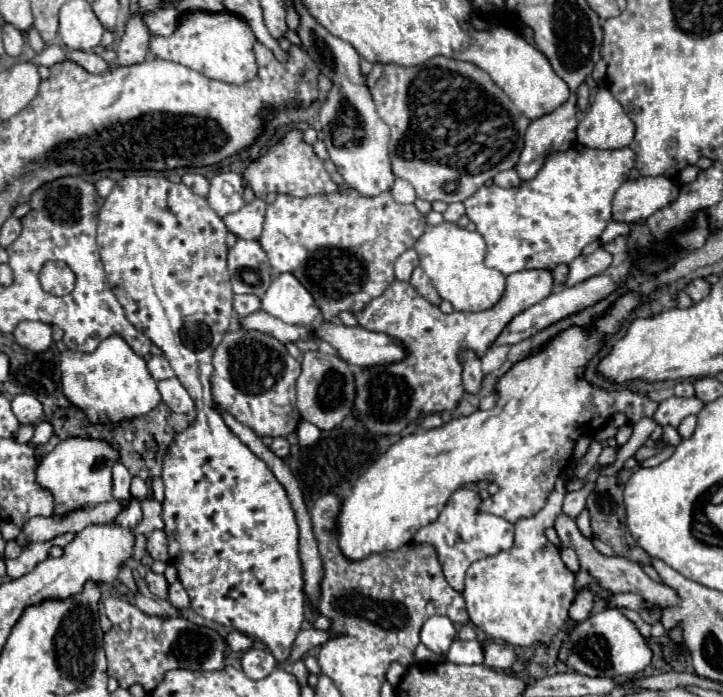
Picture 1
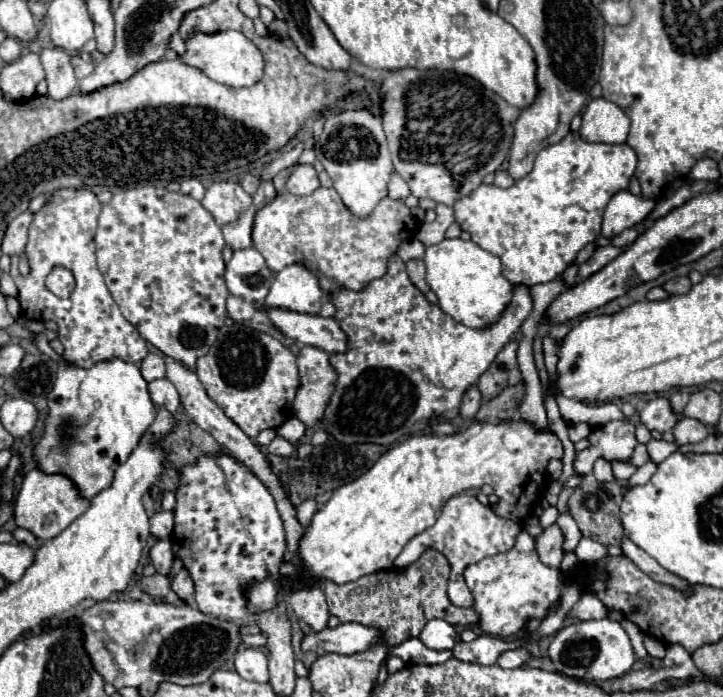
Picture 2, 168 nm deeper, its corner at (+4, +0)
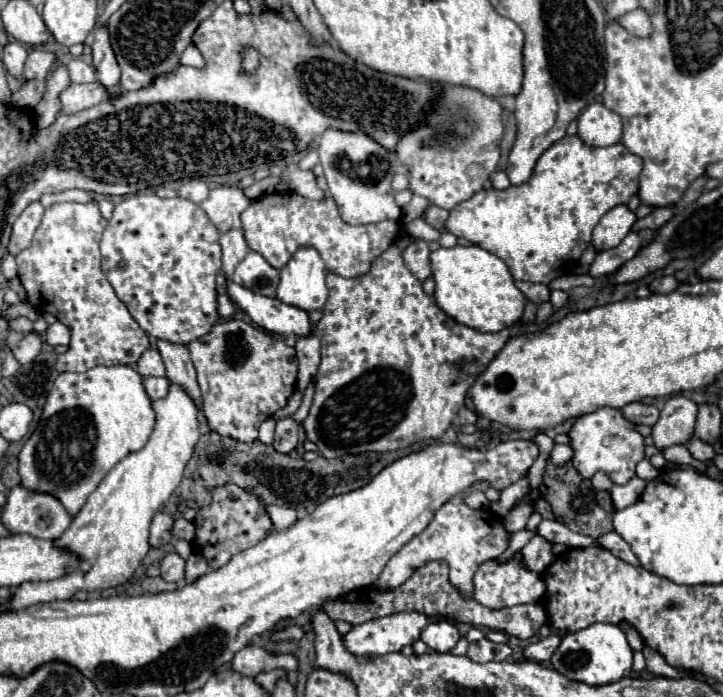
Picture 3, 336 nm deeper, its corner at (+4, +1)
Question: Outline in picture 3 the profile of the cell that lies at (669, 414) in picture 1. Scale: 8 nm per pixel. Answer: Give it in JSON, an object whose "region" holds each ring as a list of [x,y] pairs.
{"region":[[[630,403],[624,409],[620,409],[624,419],[636,423],[636,425],[654,425],[656,419],[660,417],[660,411],[654,405],[644,405],[644,403]]]}

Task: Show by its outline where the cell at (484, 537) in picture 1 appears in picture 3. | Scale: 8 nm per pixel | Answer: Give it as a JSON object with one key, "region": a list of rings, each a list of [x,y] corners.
{"region":[[[448,501],[444,503],[432,523],[414,539],[410,539],[384,567],[384,571],[380,573],[378,581],[374,581],[374,587],[378,591],[388,591],[388,589],[396,589],[400,587],[406,579],[412,577],[412,573],[416,569],[420,569],[422,565],[430,563],[430,561],[444,561],[450,567],[450,583],[460,587],[462,595],[472,597],[472,577],[476,573],[476,569],[490,559],[496,559],[498,555],[502,555],[508,547],[508,539],[510,533],[504,529],[500,517],[496,515],[496,527],[494,527],[494,515],[486,509],[470,509],[466,503],[462,501]]]}

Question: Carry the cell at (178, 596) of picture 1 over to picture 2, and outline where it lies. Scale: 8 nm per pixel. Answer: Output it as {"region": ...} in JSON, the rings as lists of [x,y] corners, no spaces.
{"region":[[[182,568],[174,580],[172,580],[172,590],[178,594],[180,600],[184,602],[192,602],[192,596],[194,596],[194,586],[192,586],[192,580],[188,576],[188,572]]]}

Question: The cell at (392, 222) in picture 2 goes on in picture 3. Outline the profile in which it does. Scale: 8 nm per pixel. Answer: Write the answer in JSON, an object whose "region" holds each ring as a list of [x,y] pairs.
{"region":[[[294,191],[262,195],[260,199],[254,199],[240,217],[248,247],[264,255],[264,259],[272,267],[282,269],[300,247],[312,245],[320,251],[326,269],[342,277],[356,277],[368,273],[372,259],[380,257],[400,233],[398,221],[384,221],[374,225],[348,225],[340,219],[332,197],[328,197],[326,201],[312,201],[302,195],[296,195]]]}

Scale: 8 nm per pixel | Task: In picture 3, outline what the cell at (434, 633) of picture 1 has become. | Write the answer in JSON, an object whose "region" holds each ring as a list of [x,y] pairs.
{"region":[[[436,621],[436,623],[430,623],[424,631],[422,631],[422,637],[420,637],[428,649],[432,651],[438,651],[438,653],[450,653],[458,639],[460,639],[460,633],[456,629],[454,623],[450,621]]]}

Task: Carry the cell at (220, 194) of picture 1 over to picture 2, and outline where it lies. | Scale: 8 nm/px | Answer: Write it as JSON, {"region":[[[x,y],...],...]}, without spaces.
{"region":[[[214,182],[206,190],[202,204],[214,216],[216,224],[224,226],[236,220],[240,212],[248,210],[252,204],[252,198],[236,182]]]}

